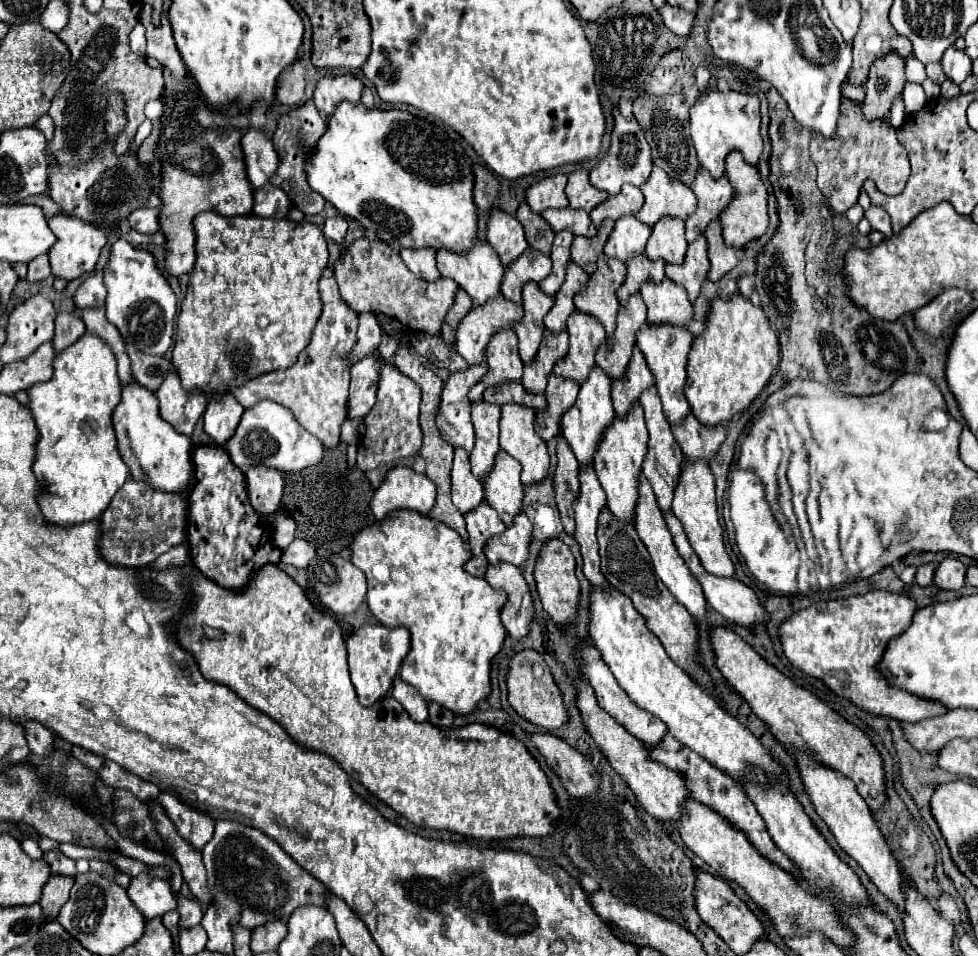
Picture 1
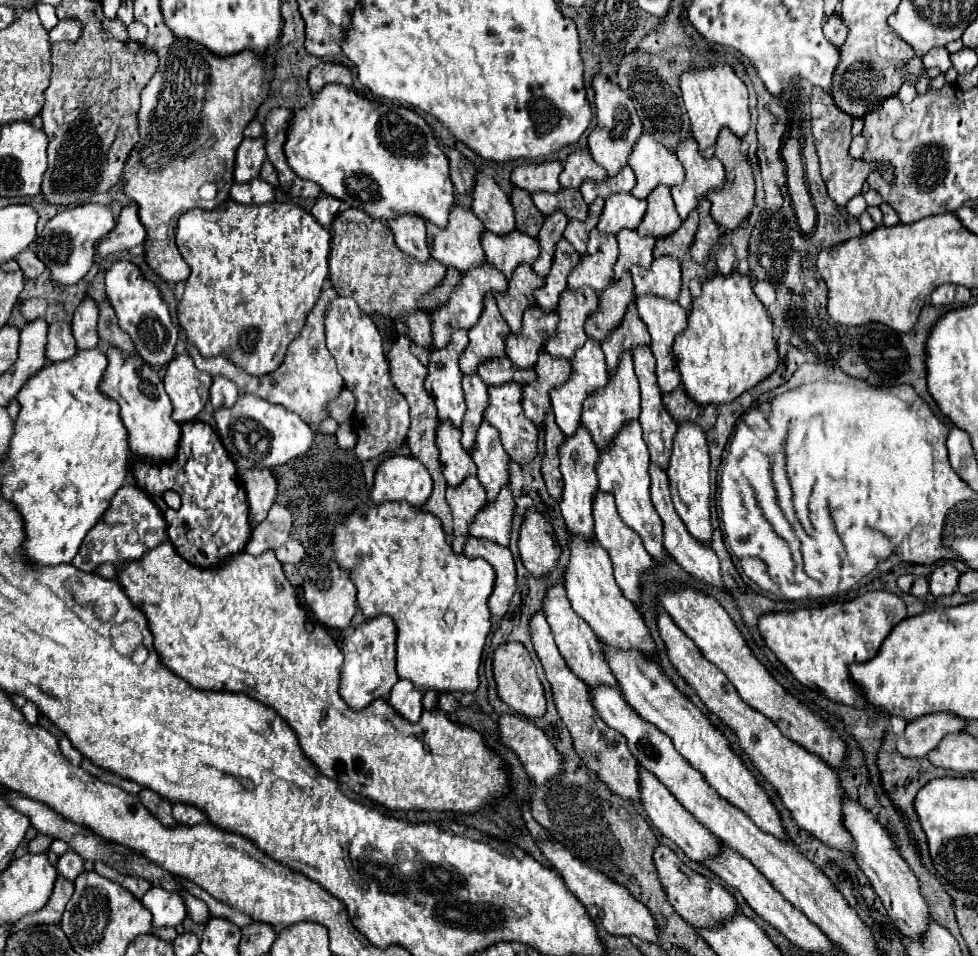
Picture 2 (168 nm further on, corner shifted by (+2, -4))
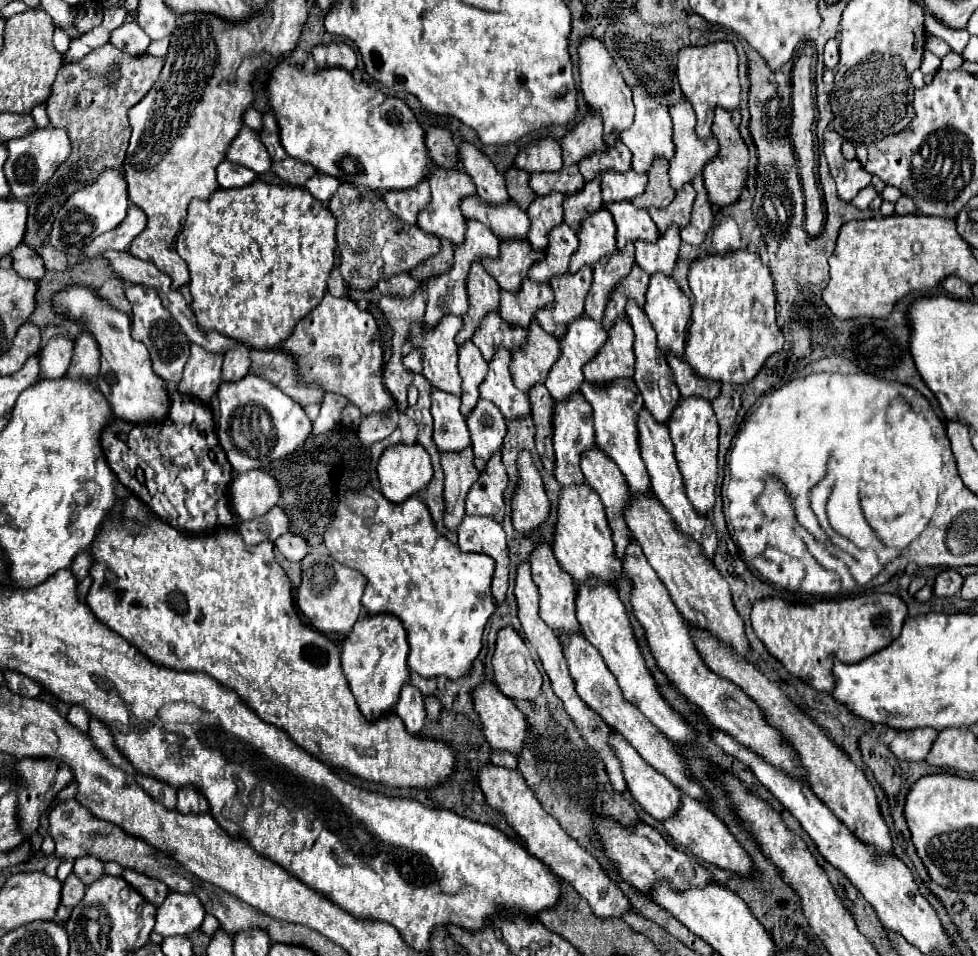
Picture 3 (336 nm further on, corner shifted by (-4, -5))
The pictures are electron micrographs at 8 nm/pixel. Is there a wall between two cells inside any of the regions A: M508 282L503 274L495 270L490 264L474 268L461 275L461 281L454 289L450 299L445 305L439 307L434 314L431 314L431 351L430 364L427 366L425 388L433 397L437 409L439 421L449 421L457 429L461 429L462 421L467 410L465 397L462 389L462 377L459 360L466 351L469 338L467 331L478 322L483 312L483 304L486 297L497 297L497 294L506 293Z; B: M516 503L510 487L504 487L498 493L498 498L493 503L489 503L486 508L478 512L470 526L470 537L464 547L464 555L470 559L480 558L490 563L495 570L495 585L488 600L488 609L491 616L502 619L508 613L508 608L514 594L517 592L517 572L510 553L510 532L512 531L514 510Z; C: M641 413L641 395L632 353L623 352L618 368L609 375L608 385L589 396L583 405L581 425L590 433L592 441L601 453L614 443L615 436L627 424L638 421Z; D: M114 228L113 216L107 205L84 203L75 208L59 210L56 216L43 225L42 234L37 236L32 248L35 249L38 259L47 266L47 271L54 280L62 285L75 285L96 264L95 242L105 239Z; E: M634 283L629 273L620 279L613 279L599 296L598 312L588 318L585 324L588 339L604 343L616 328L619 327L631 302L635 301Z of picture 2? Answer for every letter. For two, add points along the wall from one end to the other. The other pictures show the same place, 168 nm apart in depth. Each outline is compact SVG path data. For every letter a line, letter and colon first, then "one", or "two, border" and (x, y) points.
A: two, border (466, 331), (457, 328), (451, 334), (449, 342), (444, 347), (433, 349)
B: two, border (470, 536), (493, 540), (508, 548)
C: one
D: one
E: one

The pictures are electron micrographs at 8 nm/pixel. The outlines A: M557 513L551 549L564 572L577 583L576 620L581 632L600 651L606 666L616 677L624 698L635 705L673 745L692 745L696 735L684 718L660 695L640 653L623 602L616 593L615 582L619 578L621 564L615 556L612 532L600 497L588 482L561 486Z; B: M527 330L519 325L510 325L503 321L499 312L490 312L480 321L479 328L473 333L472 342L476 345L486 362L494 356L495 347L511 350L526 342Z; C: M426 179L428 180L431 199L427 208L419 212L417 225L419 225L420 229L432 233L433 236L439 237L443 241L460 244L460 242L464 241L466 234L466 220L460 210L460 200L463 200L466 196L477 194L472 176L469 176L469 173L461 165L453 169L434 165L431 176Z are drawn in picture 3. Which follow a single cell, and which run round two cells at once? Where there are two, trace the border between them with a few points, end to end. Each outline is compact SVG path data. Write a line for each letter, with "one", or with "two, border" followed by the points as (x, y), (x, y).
A: two, border (614, 583), (602, 580), (591, 574), (584, 581), (577, 584)
B: one
C: one

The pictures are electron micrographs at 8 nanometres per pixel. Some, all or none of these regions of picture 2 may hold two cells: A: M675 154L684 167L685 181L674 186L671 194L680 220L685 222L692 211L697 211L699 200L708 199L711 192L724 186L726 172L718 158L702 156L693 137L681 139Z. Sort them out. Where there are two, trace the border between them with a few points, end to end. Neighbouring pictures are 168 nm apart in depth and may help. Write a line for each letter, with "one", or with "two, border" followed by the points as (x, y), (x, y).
A: one

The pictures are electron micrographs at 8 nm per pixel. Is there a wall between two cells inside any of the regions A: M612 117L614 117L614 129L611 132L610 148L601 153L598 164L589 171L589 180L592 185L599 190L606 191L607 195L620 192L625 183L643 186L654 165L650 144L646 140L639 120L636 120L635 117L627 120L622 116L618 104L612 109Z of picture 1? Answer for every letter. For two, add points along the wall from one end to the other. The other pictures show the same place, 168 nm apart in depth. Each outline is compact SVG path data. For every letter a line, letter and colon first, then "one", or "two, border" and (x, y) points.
A: one

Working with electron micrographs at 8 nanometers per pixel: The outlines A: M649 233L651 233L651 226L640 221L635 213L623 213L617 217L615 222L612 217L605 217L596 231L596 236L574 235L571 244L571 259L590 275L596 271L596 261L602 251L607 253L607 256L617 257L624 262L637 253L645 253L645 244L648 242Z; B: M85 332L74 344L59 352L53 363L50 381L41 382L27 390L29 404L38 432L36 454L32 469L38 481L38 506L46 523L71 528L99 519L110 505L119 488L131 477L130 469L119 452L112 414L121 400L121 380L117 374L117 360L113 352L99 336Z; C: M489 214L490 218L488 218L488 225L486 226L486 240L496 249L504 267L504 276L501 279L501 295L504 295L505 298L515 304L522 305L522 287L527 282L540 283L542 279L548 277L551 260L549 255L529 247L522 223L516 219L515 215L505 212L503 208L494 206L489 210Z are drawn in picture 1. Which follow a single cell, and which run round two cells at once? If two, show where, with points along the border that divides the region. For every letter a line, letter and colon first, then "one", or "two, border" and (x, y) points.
A: two, border (614, 222), (604, 241), (603, 250)
B: one
C: two, border (529, 247), (516, 258), (504, 267)

